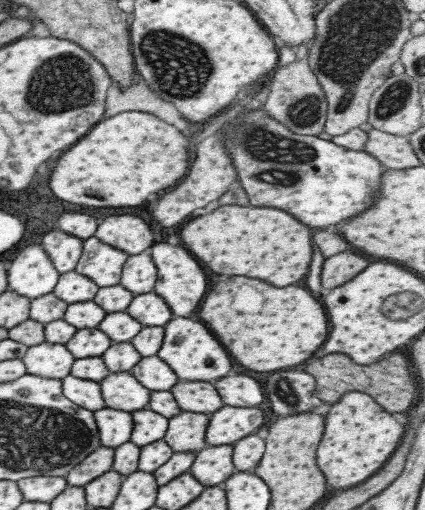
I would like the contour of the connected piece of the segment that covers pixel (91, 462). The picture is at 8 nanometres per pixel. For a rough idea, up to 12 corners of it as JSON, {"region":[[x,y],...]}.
{"region":[[101,445],[65,475],[84,487],[111,469],[115,448]]}

